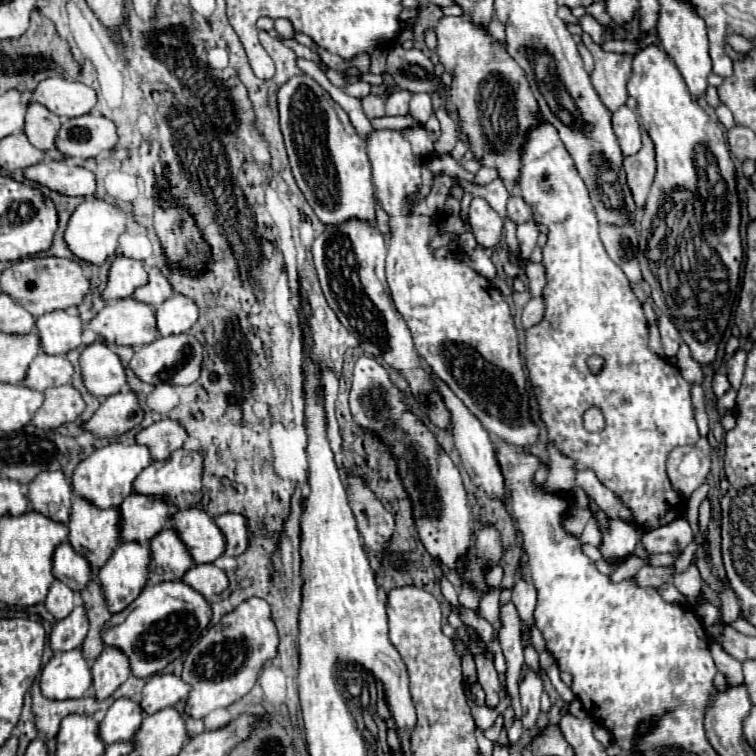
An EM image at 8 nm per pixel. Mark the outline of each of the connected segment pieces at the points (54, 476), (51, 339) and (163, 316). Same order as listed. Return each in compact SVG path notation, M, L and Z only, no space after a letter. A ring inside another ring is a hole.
M60 470L38 474L38 478L28 484L26 492L30 506L40 514L46 514L46 518L54 518L54 522L68 522L72 496L70 480Z
M64 310L48 312L36 318L36 330L46 354L66 354L80 346L80 336L84 328L80 316L70 316Z
M182 294L170 296L162 306L156 308L156 326L160 336L184 334L196 320L198 320L198 306Z

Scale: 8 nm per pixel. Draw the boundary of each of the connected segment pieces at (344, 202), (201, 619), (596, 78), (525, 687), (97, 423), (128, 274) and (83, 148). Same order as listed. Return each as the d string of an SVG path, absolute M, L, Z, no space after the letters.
M294 76L290 78L278 92L278 110L280 110L280 126L290 158L292 174L298 182L298 188L302 190L304 198L316 212L322 224L326 226L338 226L342 222L348 222L350 218L358 218L362 222L376 224L376 196L374 196L374 184L372 184L372 170L370 160L366 156L366 144L356 134L354 126L348 120L348 114L330 98L330 94L320 88L316 80L310 76Z
M184 582L146 584L142 594L122 612L112 614L102 628L106 646L114 646L128 656L130 670L136 678L148 678L162 672L172 660L180 658L202 636L210 624L212 610L206 598Z
M582 32L580 38L582 38L584 46L592 52L594 62L596 62L594 72L590 74L594 90L598 92L604 106L610 112L614 112L628 98L626 82L628 82L630 72L632 72L632 58L620 56L616 52L604 52L586 32Z
M524 666L524 682L520 682L520 700L522 700L522 726L524 730L530 730L536 726L538 714L540 714L540 696L542 696L542 680L532 672L530 668Z
M118 392L100 402L100 408L82 424L82 430L98 438L116 438L140 424L142 414L144 412L134 392Z
M116 256L108 272L108 282L102 292L102 300L108 302L118 298L128 298L136 288L144 286L146 282L148 282L148 272L140 260Z
M84 114L62 120L56 148L64 156L94 158L100 152L114 148L118 142L116 126L100 114Z

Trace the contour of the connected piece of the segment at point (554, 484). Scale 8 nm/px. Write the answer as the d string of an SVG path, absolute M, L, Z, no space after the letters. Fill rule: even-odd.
M552 444L546 446L548 458L550 458L550 474L544 482L546 492L552 494L568 494L574 488L574 476L576 476L576 468L574 462L566 456L562 456Z

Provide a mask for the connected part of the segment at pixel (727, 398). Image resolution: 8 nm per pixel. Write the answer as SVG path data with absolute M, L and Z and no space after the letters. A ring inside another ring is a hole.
M730 388L720 400L718 400L718 414L724 416L726 412L730 412L734 408L734 400L736 400L736 390Z

